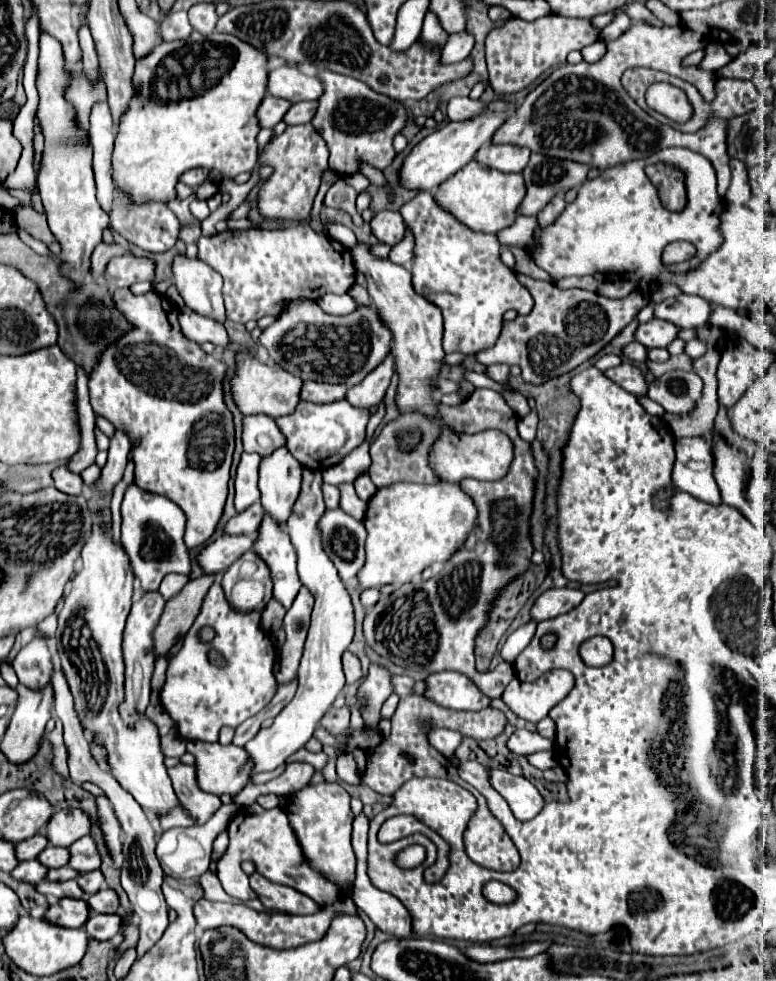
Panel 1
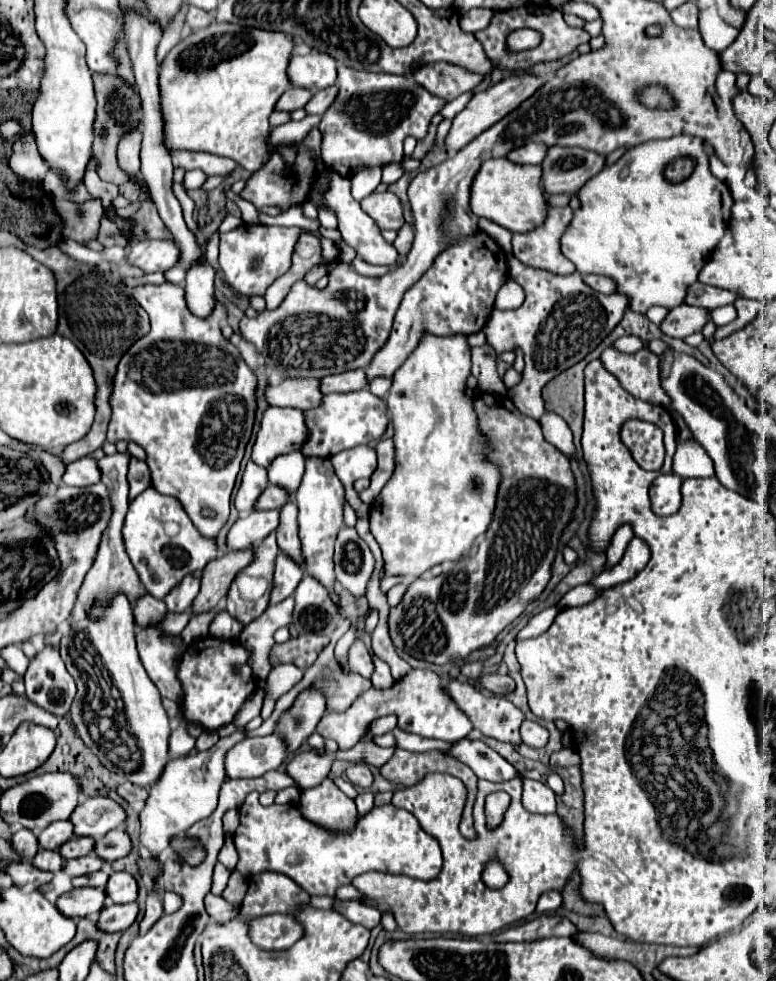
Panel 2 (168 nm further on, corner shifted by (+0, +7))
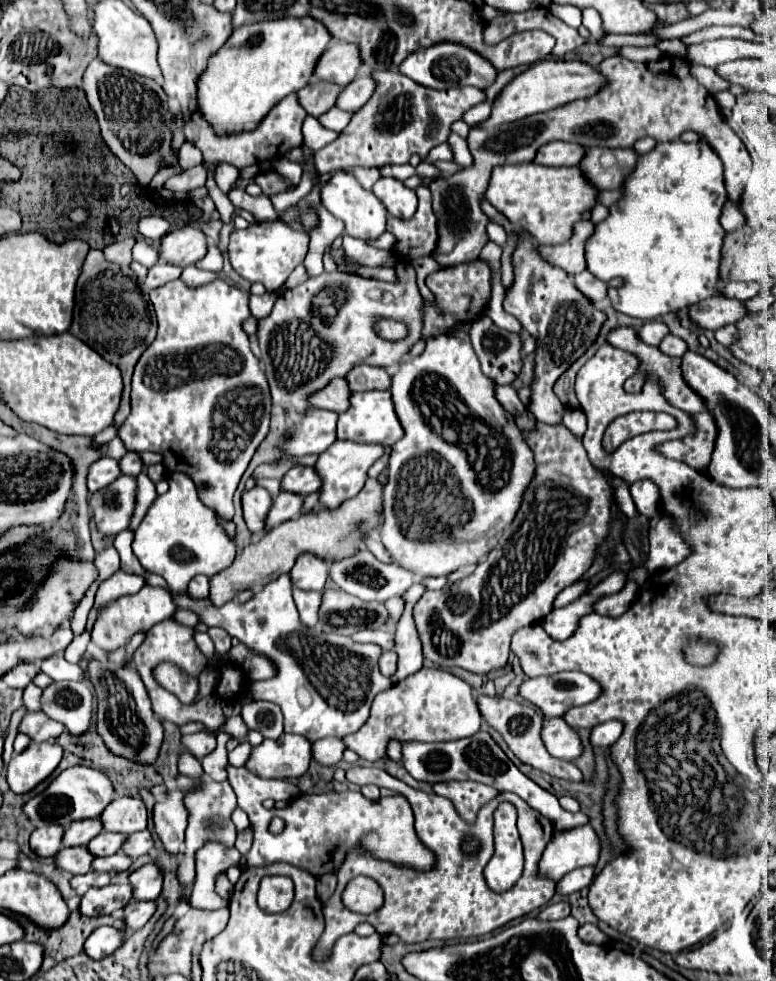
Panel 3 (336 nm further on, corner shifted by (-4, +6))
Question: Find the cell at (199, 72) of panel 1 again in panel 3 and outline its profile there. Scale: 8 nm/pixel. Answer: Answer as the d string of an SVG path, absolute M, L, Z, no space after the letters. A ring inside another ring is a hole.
M287 16L235 28L227 46L211 58L199 78L201 112L215 126L217 134L253 130L271 106L307 86L331 38L325 24L311 16Z

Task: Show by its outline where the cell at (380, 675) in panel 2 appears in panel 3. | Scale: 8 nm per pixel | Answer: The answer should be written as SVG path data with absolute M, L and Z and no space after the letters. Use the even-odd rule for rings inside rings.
M399 596L399 598L391 598L391 600L385 602L385 606L387 606L387 610L391 612L391 620L397 620L397 618L401 616L403 608L405 608L405 600L403 600L401 596Z

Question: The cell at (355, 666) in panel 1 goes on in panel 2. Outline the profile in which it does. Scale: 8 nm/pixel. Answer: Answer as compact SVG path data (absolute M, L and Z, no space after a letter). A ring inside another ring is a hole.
M355 639L353 645L349 647L349 667L353 673L369 679L373 673L373 663L371 663L371 655L367 651L367 647L363 645L363 641Z

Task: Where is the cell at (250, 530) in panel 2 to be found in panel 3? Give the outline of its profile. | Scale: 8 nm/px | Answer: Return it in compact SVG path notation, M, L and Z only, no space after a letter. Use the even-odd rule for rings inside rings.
M281 492L273 504L273 508L269 510L269 516L267 516L267 530L281 524L281 522L287 522L289 518L295 518L301 514L303 510L303 500L305 496L301 494L295 494L295 492Z

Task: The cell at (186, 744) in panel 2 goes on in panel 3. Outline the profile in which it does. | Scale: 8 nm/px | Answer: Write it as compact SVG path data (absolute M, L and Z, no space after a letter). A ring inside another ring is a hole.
M189 752L187 754L183 754L183 758L179 760L179 772L181 774L185 774L185 776L191 776L193 780L197 780L197 782L201 782L203 778L203 768L201 768L201 762L195 758L195 756L191 756Z

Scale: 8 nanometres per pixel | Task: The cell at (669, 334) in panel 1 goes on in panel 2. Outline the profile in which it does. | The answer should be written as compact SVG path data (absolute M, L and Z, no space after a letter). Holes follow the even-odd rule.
M679 305L669 309L665 321L659 325L659 329L675 339L683 339L695 331L701 331L705 321L709 319L709 313L699 307L689 307L689 305Z

